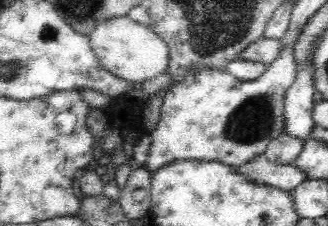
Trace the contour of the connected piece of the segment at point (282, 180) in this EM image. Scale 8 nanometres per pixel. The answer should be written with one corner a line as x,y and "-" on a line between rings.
265,155
254,158
252,162
244,166
236,167
242,175
258,183
273,186
277,189
293,191
298,188
302,182
308,180
308,175
296,165
278,165
270,162

